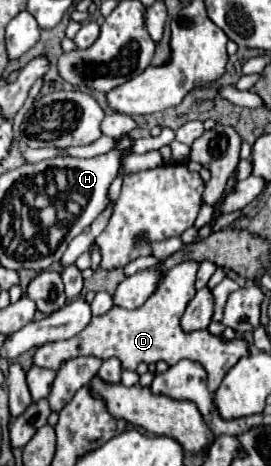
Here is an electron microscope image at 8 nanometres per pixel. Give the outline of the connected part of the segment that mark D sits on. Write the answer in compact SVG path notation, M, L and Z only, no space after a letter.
M188 260L172 270L166 272L166 276L160 278L156 286L156 294L152 294L144 306L136 310L126 310L114 306L104 316L92 316L90 324L78 332L76 336L68 340L48 342L40 346L34 354L34 364L50 370L58 370L66 360L78 358L78 356L94 356L100 360L106 358L118 358L122 362L122 370L136 370L140 362L152 364L158 360L164 360L168 364L176 364L180 358L188 358L192 362L200 362L208 372L208 390L214 394L220 382L224 380L226 372L242 358L250 354L248 342L244 338L232 338L222 340L222 336L214 336L208 330L198 332L186 332L180 326L180 316L184 314L186 304L194 298L194 280L196 280L198 262Z

